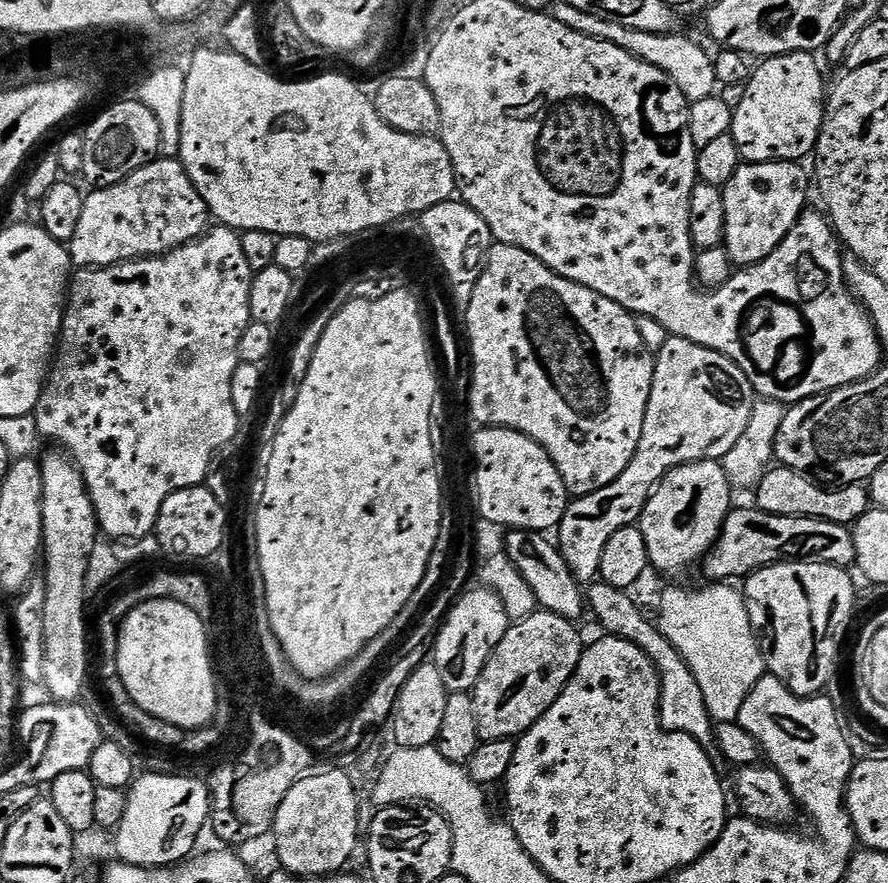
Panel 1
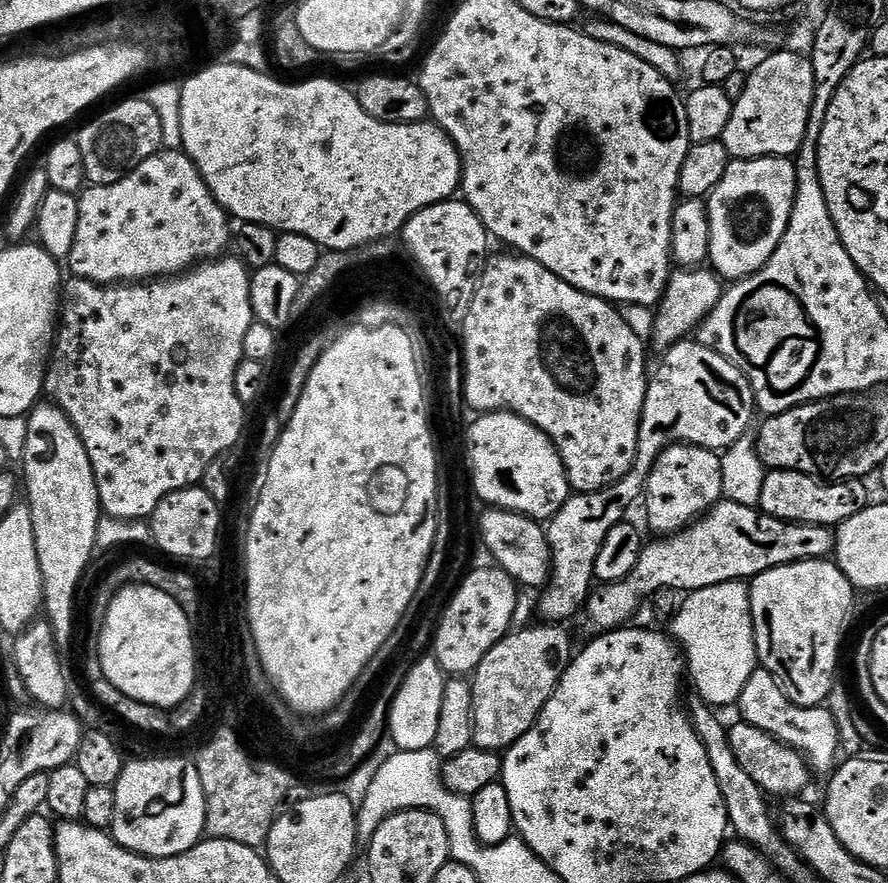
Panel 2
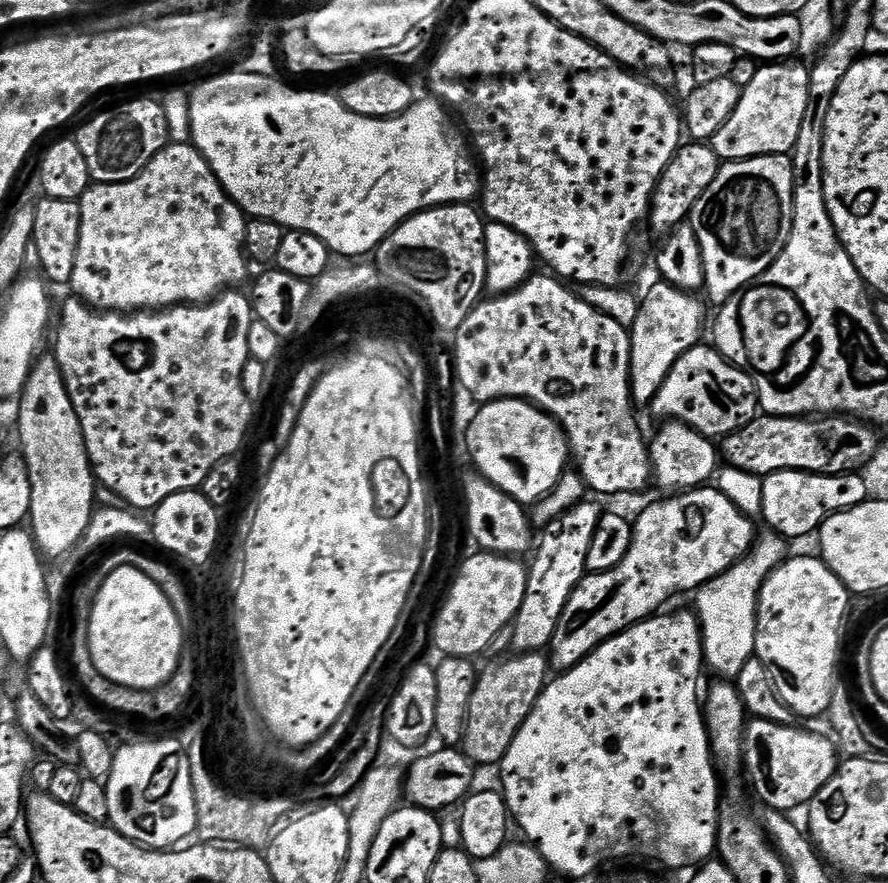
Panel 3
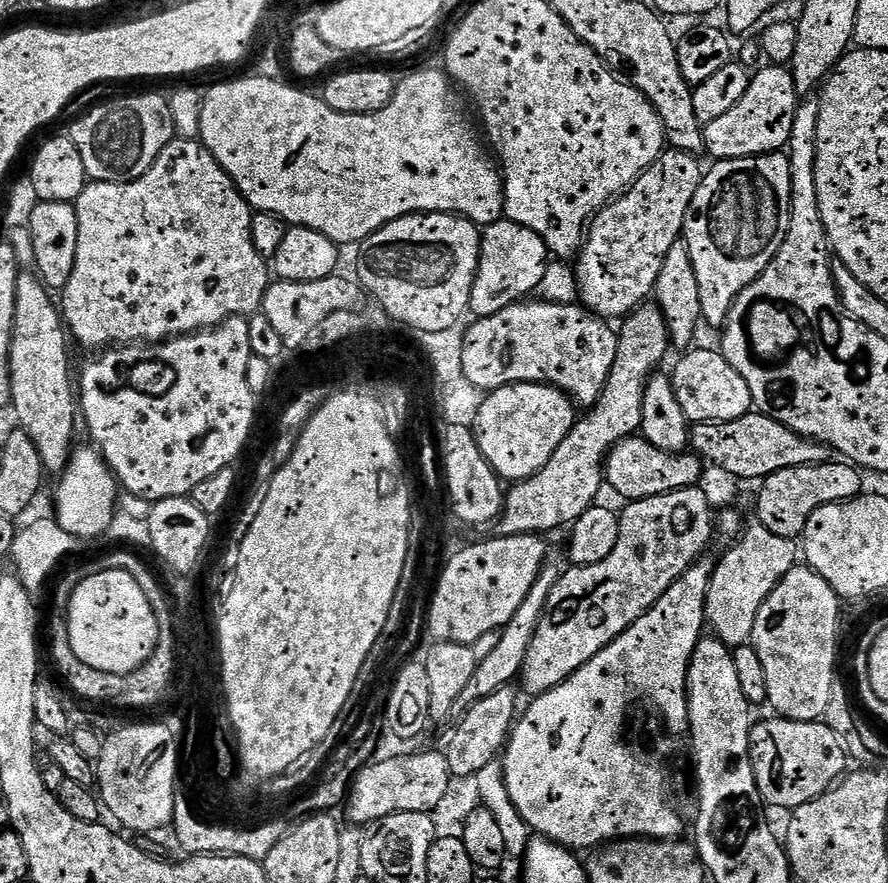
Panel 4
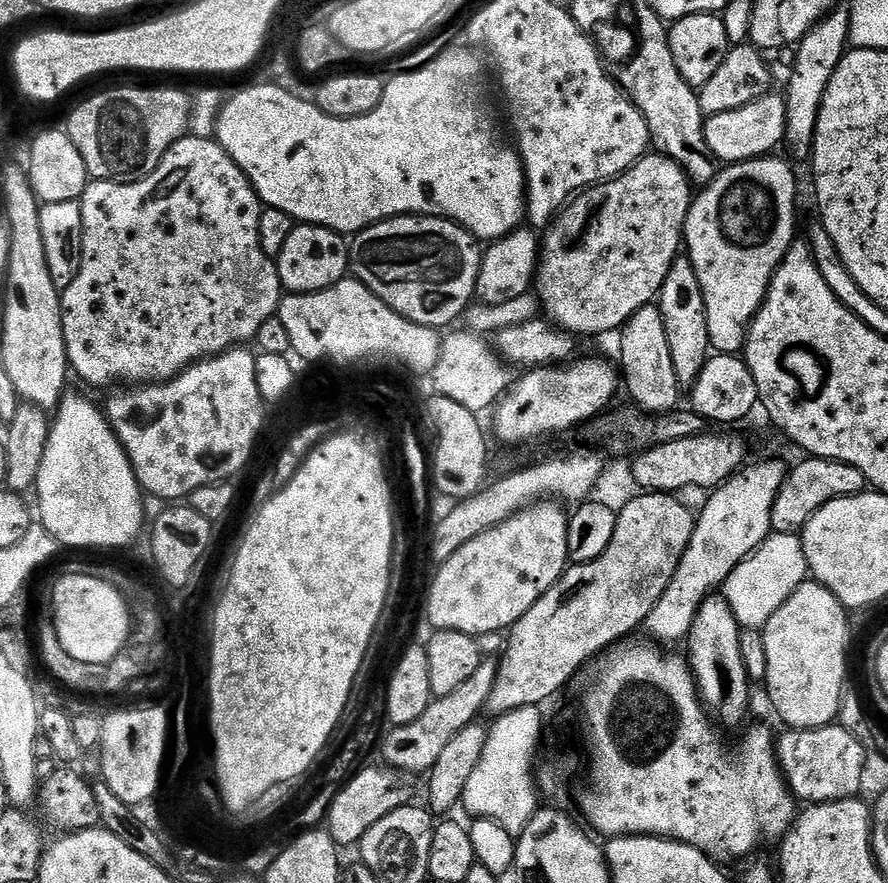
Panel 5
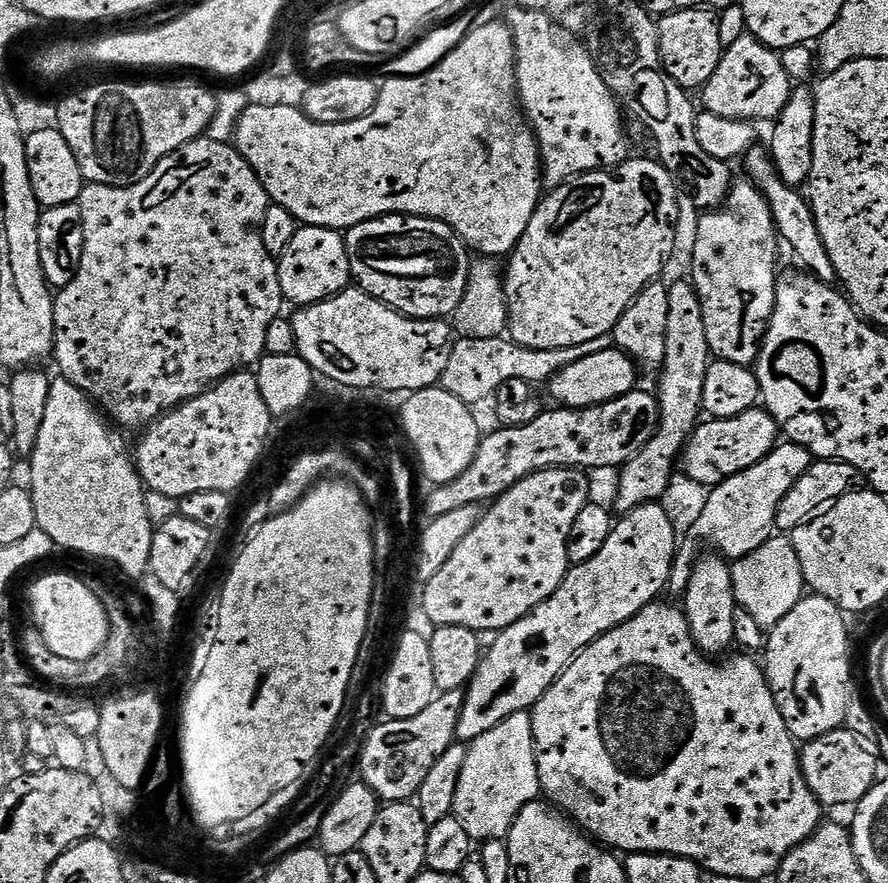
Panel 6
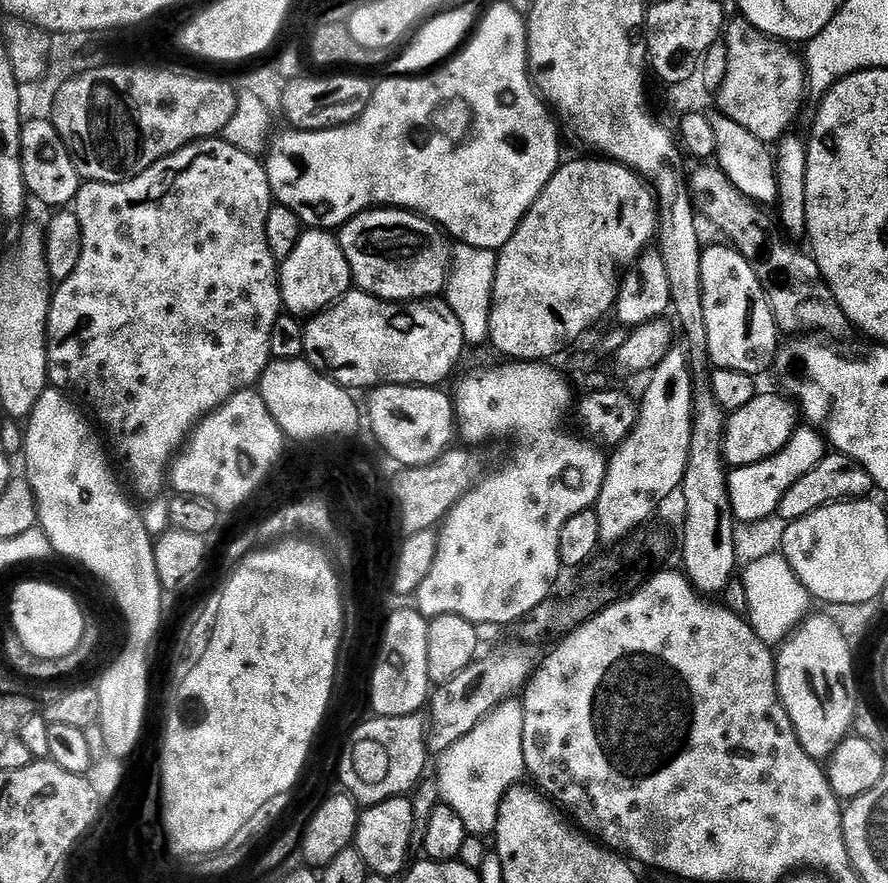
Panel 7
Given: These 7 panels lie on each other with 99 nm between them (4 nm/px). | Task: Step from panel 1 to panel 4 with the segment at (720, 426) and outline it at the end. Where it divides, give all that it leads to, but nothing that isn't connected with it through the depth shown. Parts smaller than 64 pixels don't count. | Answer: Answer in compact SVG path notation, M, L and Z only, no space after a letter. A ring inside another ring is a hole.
M708 348L692 351L685 351L676 369L670 372L674 394L678 394L682 414L686 414L689 425L734 422L753 411L752 395L750 386L746 386L746 378L742 378L742 374L730 366L723 354L719 351L711 352Z

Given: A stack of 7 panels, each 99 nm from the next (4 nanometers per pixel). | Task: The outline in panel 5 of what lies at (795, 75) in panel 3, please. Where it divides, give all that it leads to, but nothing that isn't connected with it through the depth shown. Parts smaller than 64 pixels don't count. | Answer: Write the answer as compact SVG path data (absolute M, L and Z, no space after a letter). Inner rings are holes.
M780 94L772 95L759 96L746 106L705 119L706 146L710 146L713 157L717 161L731 165L742 163L745 160L767 157L777 151L776 147L780 148L784 144L784 130L787 122L785 97Z

